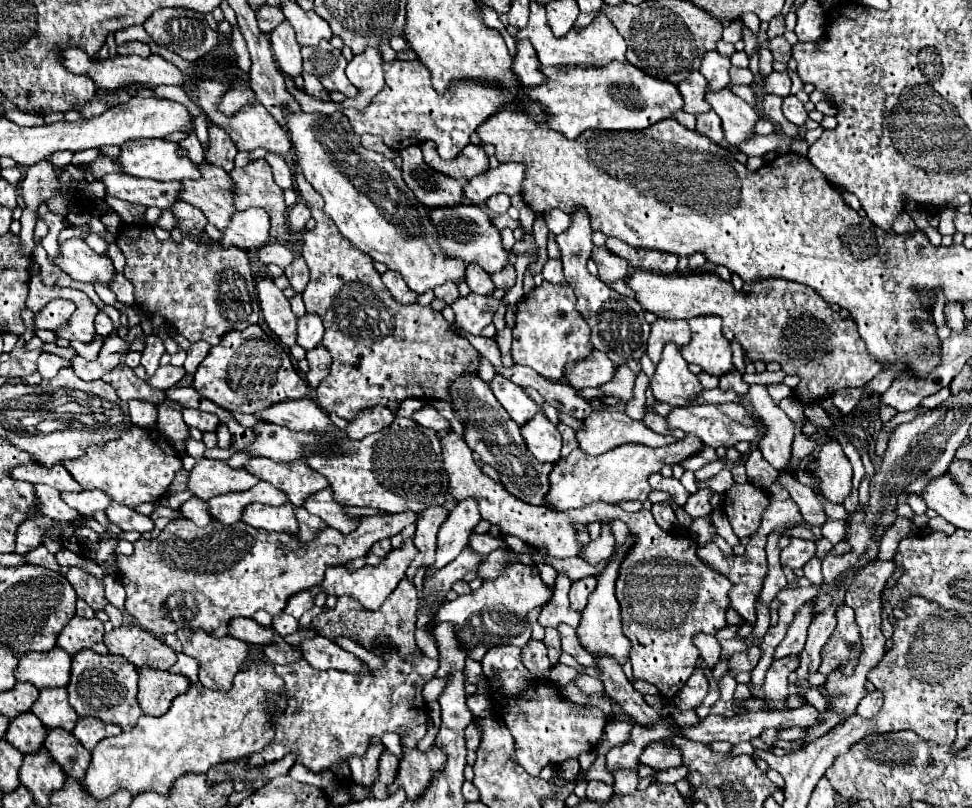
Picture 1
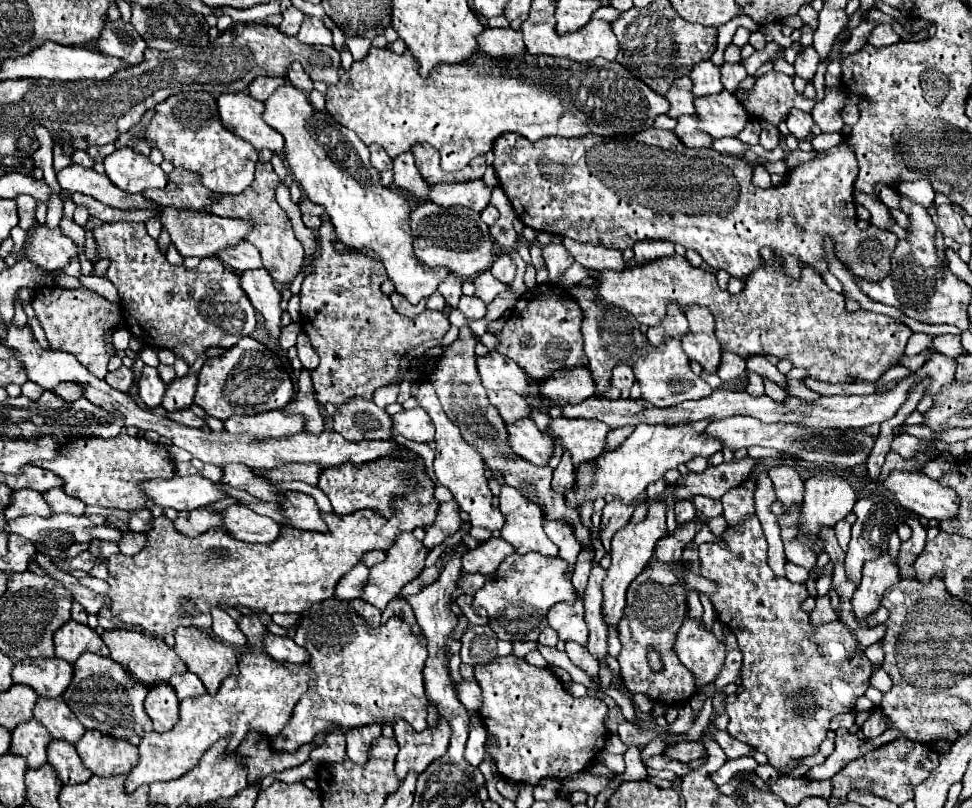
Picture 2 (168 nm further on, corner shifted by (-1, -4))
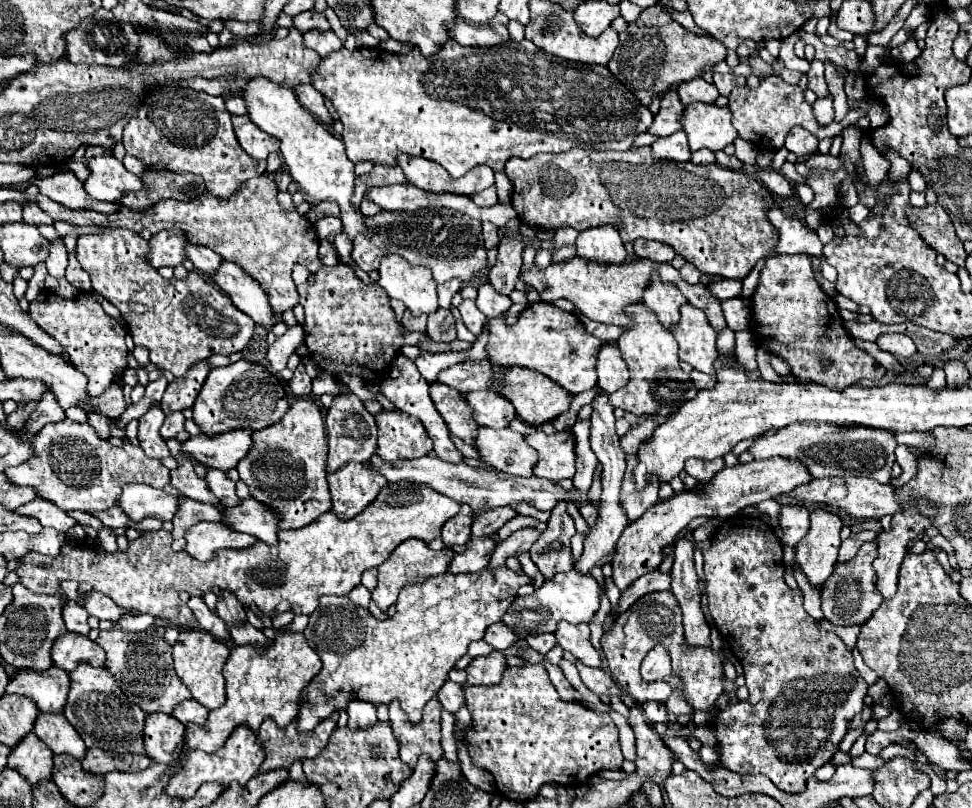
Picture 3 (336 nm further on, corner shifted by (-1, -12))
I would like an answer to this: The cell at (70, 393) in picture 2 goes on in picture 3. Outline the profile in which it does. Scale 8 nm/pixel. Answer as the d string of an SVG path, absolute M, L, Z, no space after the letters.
M51 397L51 399L41 399L37 403L37 407L29 413L29 419L27 419L27 433L29 435L35 435L43 425L51 423L51 421L61 421L65 417L65 411L59 407L57 403L57 397Z

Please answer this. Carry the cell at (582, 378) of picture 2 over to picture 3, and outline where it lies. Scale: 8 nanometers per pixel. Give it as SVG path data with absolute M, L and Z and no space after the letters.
M499 367L495 371L495 381L499 387L497 395L501 395L509 403L513 403L517 417L531 427L539 427L547 421L553 421L555 417L559 417L561 413L565 413L569 409L569 403L573 399L573 395L569 391L563 391L563 387L551 383L551 379L547 379L545 375L539 375L535 371L527 371L521 367Z

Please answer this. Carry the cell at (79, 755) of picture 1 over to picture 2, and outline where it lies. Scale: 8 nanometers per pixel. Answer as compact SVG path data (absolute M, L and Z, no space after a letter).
M51 741L49 749L47 749L47 757L49 763L53 765L53 769L57 771L57 775L61 777L61 781L65 785L77 785L77 783L85 783L93 773L83 765L83 761L79 759L79 753L75 751L75 747L67 741Z

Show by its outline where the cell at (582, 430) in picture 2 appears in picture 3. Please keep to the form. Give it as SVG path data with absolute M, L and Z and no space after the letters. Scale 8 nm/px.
M533 429L525 439L527 445L539 453L539 461L533 467L535 477L545 477L549 481L573 479L575 439L571 433L561 431L557 435L545 435L541 429Z

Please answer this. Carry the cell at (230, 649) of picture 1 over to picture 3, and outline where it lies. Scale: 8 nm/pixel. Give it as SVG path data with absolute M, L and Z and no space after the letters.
M181 631L177 643L173 645L173 659L175 659L175 671L181 677L181 681L191 691L193 699L199 701L203 707L217 709L225 703L225 679L223 679L223 665L229 659L229 647L227 643L215 639L213 635L207 635L205 631Z

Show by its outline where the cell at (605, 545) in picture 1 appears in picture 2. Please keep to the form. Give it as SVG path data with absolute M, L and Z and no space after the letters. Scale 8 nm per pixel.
M613 499L611 503L607 503L603 507L603 517L601 517L601 541L605 551L609 553L609 545L611 545L611 535L615 535L615 531L619 531L621 527L625 527L629 523L629 517L633 513L633 509L637 507L637 503L633 505L623 505L619 503L619 499Z

